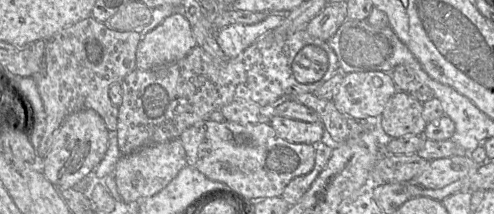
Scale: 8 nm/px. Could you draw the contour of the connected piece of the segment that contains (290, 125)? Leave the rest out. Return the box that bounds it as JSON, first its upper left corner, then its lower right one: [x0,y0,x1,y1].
[268,115,325,144]

